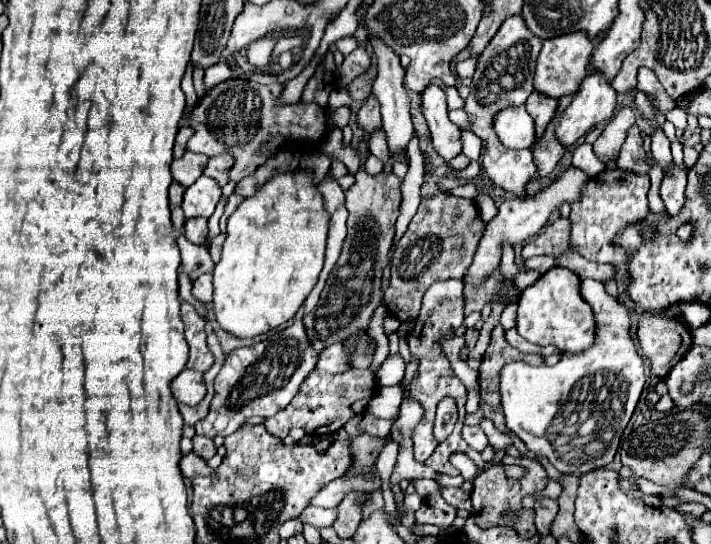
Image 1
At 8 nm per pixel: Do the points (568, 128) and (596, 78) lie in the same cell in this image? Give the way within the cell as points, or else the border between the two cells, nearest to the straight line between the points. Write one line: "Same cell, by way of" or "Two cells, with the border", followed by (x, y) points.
Same cell, by way of (586, 108)

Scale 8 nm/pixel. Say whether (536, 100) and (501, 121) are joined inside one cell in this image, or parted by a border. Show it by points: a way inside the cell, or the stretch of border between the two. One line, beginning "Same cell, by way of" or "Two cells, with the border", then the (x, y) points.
Two cells, with the border (524, 105), (526, 107), (526, 110), (531, 114), (531, 117), (534, 119), (536, 129), (536, 140)

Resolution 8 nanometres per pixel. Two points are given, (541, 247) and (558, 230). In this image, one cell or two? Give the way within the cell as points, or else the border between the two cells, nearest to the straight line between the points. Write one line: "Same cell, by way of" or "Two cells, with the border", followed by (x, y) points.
Same cell, by way of (548, 236)

